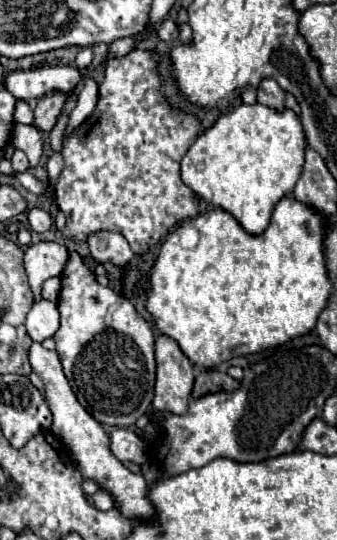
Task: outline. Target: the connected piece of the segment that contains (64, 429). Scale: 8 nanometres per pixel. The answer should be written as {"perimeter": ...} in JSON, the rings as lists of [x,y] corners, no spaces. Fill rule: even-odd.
{"perimeter":[[[32,344],[30,348],[30,364],[32,370],[42,378],[44,382],[44,390],[46,390],[46,402],[52,410],[54,416],[54,424],[52,424],[52,432],[54,436],[70,448],[70,456],[76,464],[76,468],[82,472],[84,478],[94,478],[98,480],[100,488],[108,490],[118,506],[118,510],[134,520],[134,518],[152,518],[154,510],[146,498],[148,488],[146,488],[146,480],[144,476],[136,476],[132,474],[128,468],[122,466],[120,460],[116,460],[110,452],[110,442],[108,442],[108,434],[104,432],[104,428],[80,406],[80,402],[76,400],[64,372],[62,372],[62,364],[56,356],[54,350],[46,350],[42,348],[42,344]]]}

